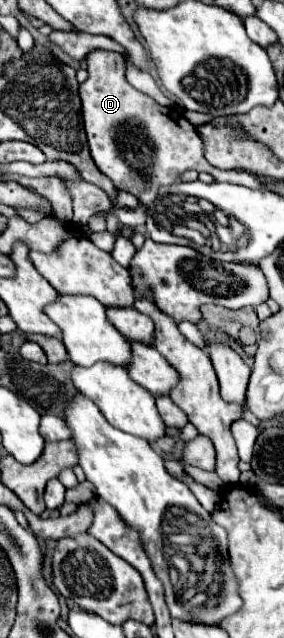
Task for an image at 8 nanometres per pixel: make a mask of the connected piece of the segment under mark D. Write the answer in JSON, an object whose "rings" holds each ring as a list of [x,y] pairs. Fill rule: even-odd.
{"rings":[[[90,51],[86,55],[88,79],[80,85],[82,119],[88,145],[98,169],[112,179],[120,191],[128,191],[146,207],[154,203],[160,187],[178,183],[188,169],[210,173],[216,181],[260,189],[262,183],[248,171],[222,171],[212,167],[204,157],[204,143],[196,127],[178,111],[162,107],[152,97],[134,89],[126,77],[126,61],[114,51]]]}

